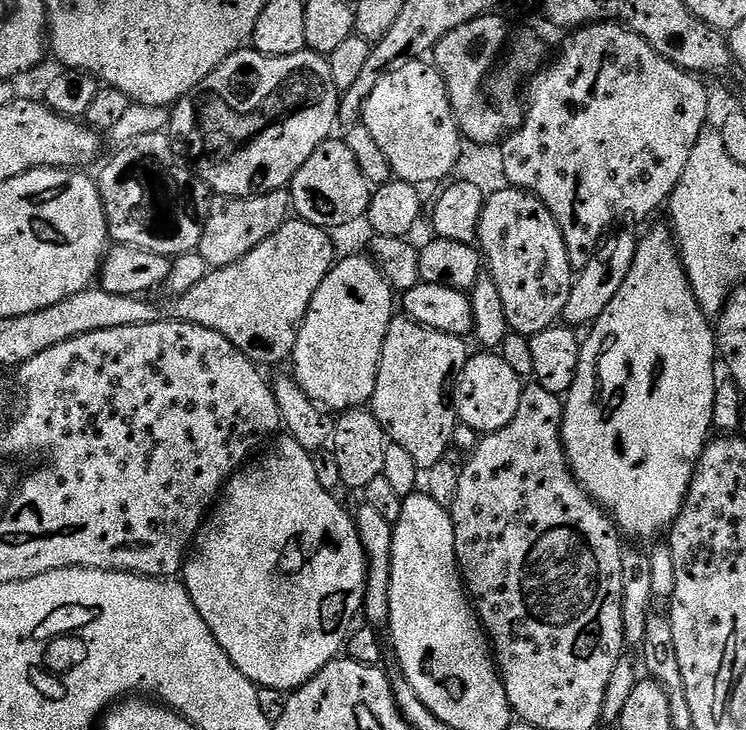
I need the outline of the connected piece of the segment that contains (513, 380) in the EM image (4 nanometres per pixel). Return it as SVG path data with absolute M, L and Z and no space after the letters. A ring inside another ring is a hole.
M480 350L469 355L466 366L458 374L456 384L456 400L454 396L454 411L459 423L473 428L479 434L502 430L518 414L518 402L522 402L525 381L495 351Z

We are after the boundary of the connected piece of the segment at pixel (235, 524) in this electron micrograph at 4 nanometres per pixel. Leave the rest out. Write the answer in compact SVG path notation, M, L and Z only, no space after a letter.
M287 434L281 435L272 446L273 448L261 460L253 459L247 466L233 472L226 481L222 495L215 501L214 511L200 525L200 530L196 533L195 541L182 569L182 583L190 594L198 614L202 614L206 626L210 626L210 634L214 634L218 646L226 650L230 662L234 662L234 666L238 666L238 670L242 670L242 674L246 674L246 678L261 689L273 688L276 692L288 694L302 687L310 677L317 676L331 660L341 655L342 649L347 645L349 635L357 623L356 615L359 617L364 607L364 591L368 581L368 555L364 553L353 513L347 512L335 500L337 497L325 490L322 482L318 482L318 474L314 474L312 465L313 453L307 452L293 436Z

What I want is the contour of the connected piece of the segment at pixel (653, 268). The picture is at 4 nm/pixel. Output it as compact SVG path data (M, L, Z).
M671 227L652 228L645 236L639 237L634 254L634 266L630 266L630 274L626 274L626 282L622 282L622 290L614 294L614 302L602 310L602 314L591 325L592 332L583 337L580 345L580 361L578 374L574 378L574 386L566 394L564 400L564 421L562 422L562 438L564 439L564 453L572 474L576 481L586 489L589 496L609 513L616 521L617 528L625 537L637 536L640 540L659 537L659 532L667 533L672 523L688 497L690 482L694 478L696 468L700 465L700 456L710 442L708 431L713 431L715 390L718 385L716 378L716 364L718 368L718 353L716 350L716 333L710 323L710 317L704 313L694 290L688 281L684 263L680 261L680 250L672 235Z

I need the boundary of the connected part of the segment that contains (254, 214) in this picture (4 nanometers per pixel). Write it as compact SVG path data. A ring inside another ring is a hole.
M281 190L262 193L259 196L223 197L209 203L208 217L202 230L202 242L198 249L200 257L208 263L209 269L225 268L238 262L254 246L262 246L274 230L278 230L290 216L290 196Z

